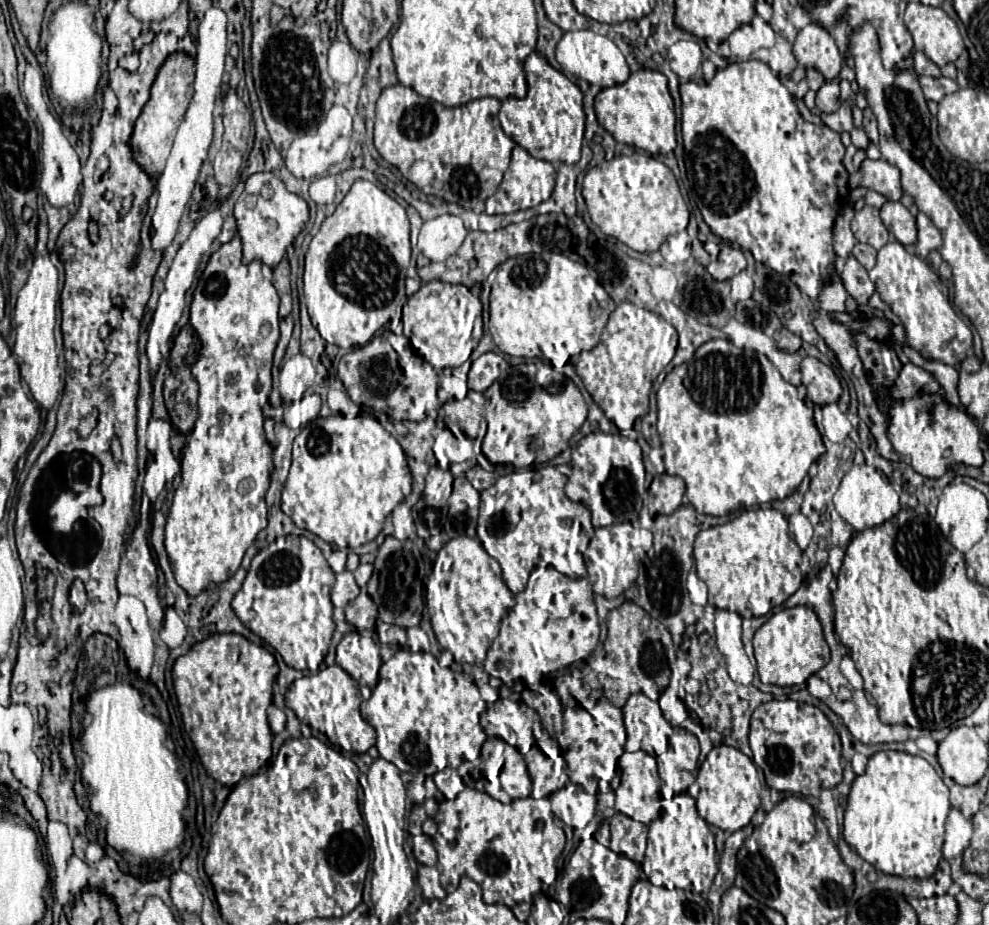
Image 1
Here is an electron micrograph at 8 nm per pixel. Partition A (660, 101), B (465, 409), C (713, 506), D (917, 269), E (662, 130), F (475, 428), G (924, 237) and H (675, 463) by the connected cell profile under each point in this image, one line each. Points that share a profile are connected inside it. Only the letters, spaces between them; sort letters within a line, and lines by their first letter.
A E
B F
C H
D
G

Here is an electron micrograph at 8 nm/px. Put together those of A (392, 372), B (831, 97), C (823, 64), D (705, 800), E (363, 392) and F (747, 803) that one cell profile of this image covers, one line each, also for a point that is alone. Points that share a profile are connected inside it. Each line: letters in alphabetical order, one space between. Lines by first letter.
A E
B
C
D F

